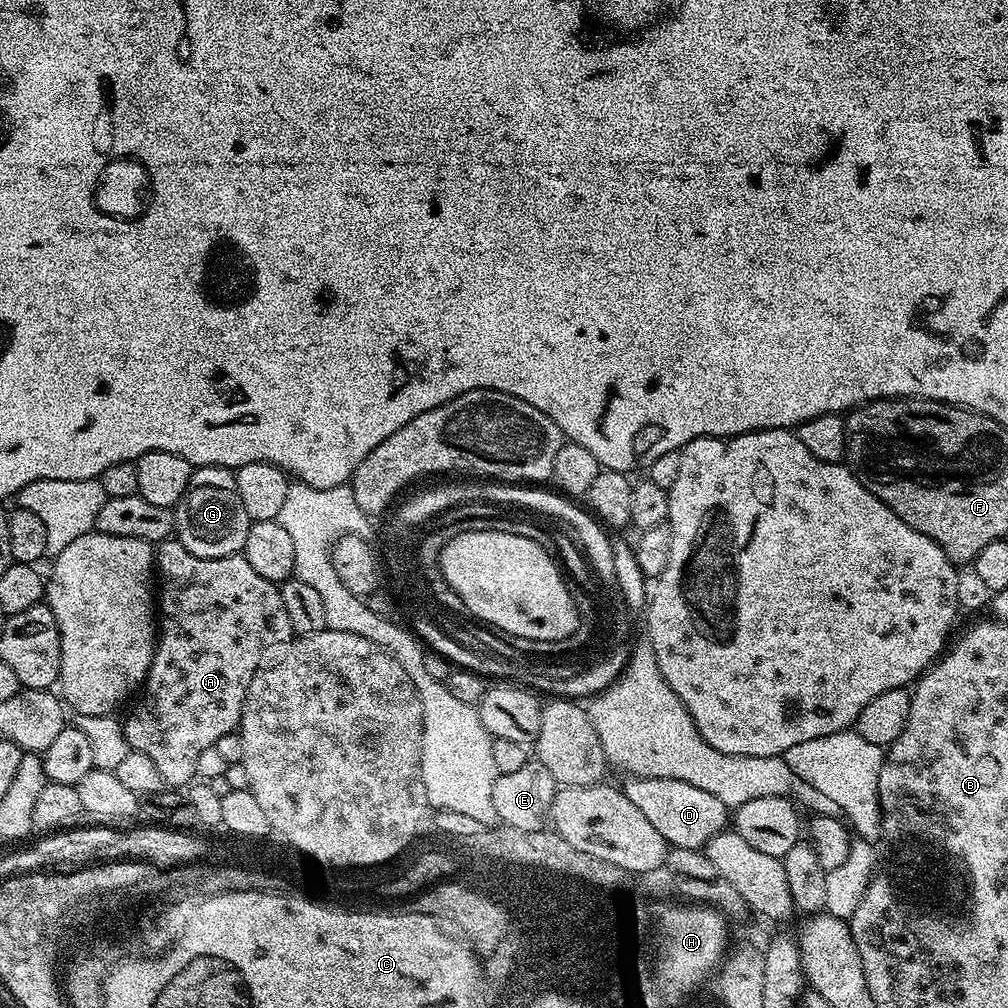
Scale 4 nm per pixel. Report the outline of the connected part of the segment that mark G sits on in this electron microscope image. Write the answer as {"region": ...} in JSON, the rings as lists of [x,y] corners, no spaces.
{"region":[[[197,467],[192,473],[192,483],[176,503],[174,515],[175,539],[180,540],[182,546],[190,550],[190,554],[194,554],[199,560],[226,558],[243,553],[246,534],[252,521],[246,514],[246,506],[242,506],[233,469]]]}

